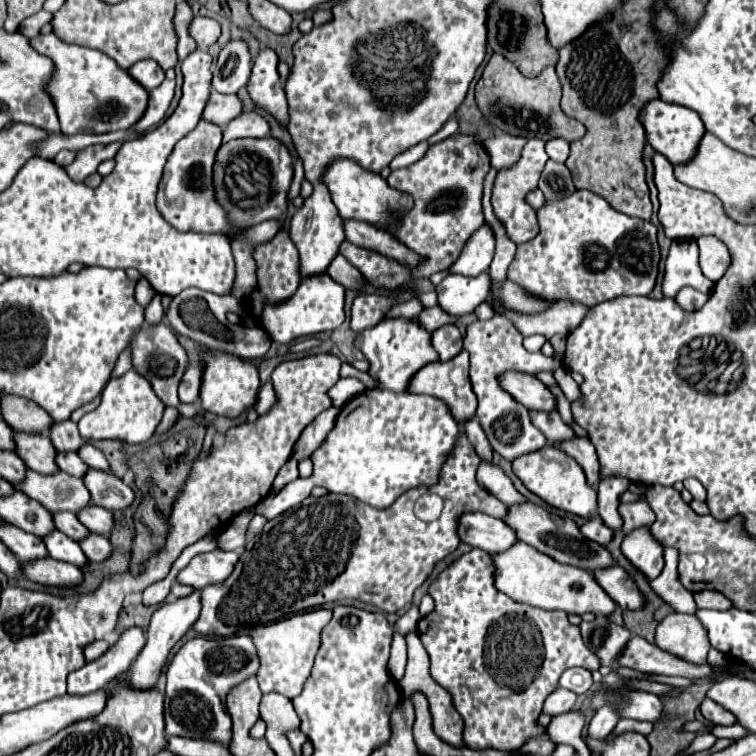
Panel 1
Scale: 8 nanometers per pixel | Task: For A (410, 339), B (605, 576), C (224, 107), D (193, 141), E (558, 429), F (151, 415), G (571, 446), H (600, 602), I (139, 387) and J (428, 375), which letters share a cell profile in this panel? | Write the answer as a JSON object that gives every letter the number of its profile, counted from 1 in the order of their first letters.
{"A":1,"B":2,"C":3,"D":4,"E":5,"F":6,"G":7,"H":8,"I":6,"J":9}

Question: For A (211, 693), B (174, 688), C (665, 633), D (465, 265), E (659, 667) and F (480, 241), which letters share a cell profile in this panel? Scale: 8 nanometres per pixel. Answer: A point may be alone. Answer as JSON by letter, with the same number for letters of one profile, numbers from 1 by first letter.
{"A":1,"B":1,"C":2,"D":3,"E":4,"F":3}

